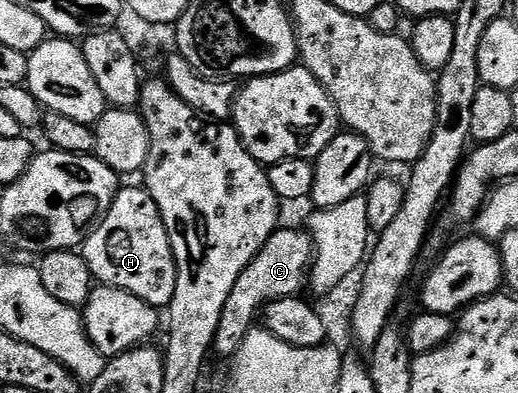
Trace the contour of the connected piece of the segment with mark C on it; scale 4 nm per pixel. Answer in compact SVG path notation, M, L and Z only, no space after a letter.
M285 226L278 227L277 231L274 232L273 236L269 241L263 246L263 250L259 250L259 254L253 259L247 266L247 270L243 270L243 274L239 274L239 282L235 282L234 288L231 290L231 295L227 297L227 306L223 306L223 314L219 318L219 330L215 334L213 339L213 352L216 355L225 356L225 358L231 358L239 350L239 346L243 342L243 338L247 338L247 334L252 332L255 325L258 323L259 317L261 315L262 308L266 304L270 304L272 300L278 300L279 298L287 298L288 296L298 295L302 290L301 287L306 287L307 284L307 269L313 263L313 237L309 235L308 231L302 230L301 232L297 228L285 228Z

